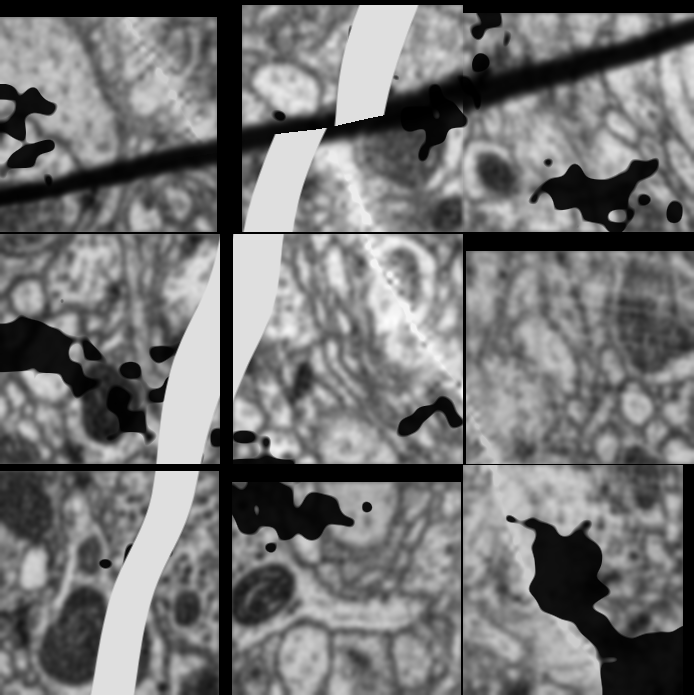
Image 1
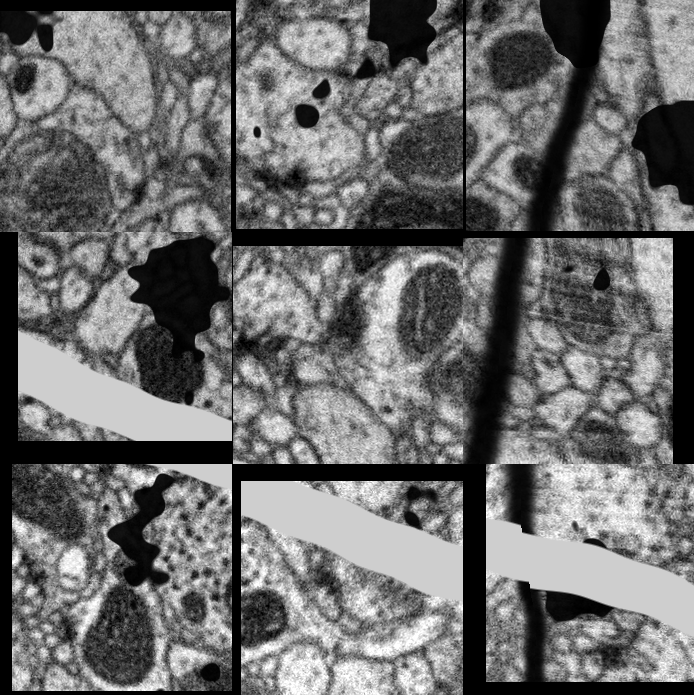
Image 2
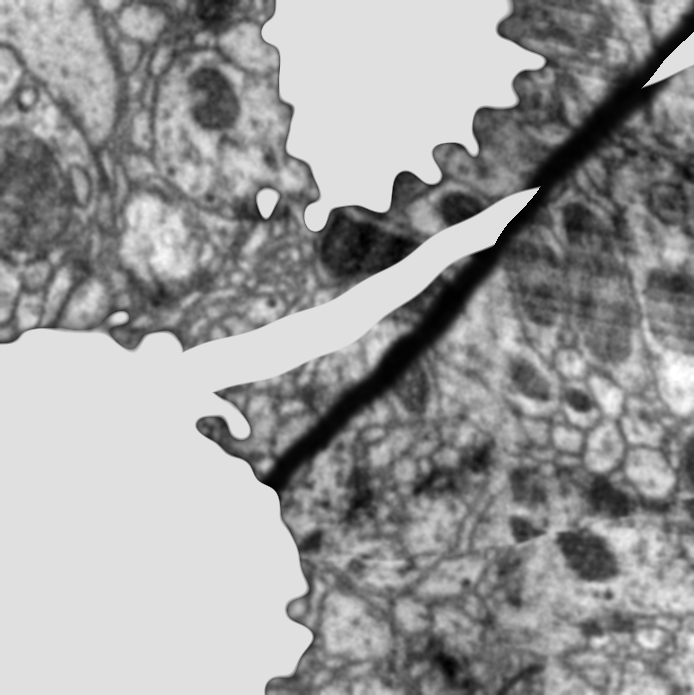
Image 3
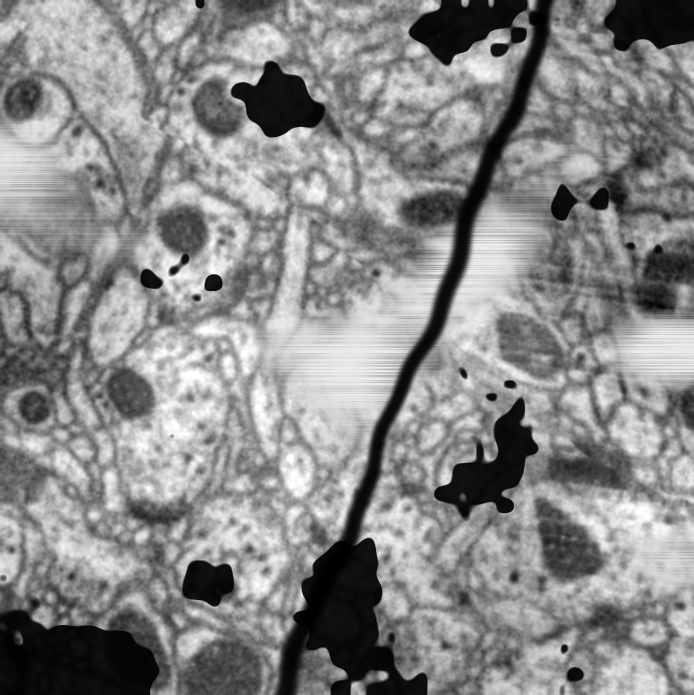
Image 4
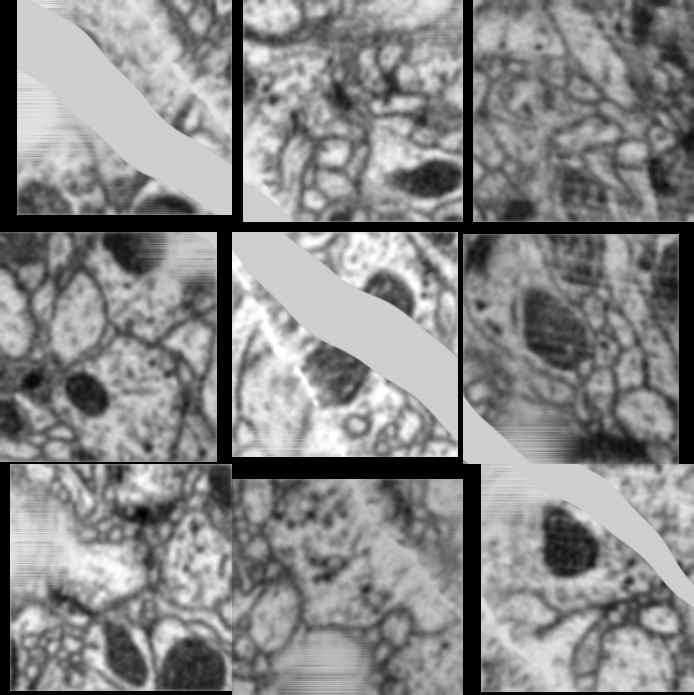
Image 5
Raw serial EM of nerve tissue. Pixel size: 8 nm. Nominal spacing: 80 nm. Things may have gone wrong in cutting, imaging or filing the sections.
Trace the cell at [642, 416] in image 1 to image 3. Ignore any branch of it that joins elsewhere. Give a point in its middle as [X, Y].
[612, 398]

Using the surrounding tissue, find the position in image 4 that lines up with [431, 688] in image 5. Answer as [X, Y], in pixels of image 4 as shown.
[433, 658]

